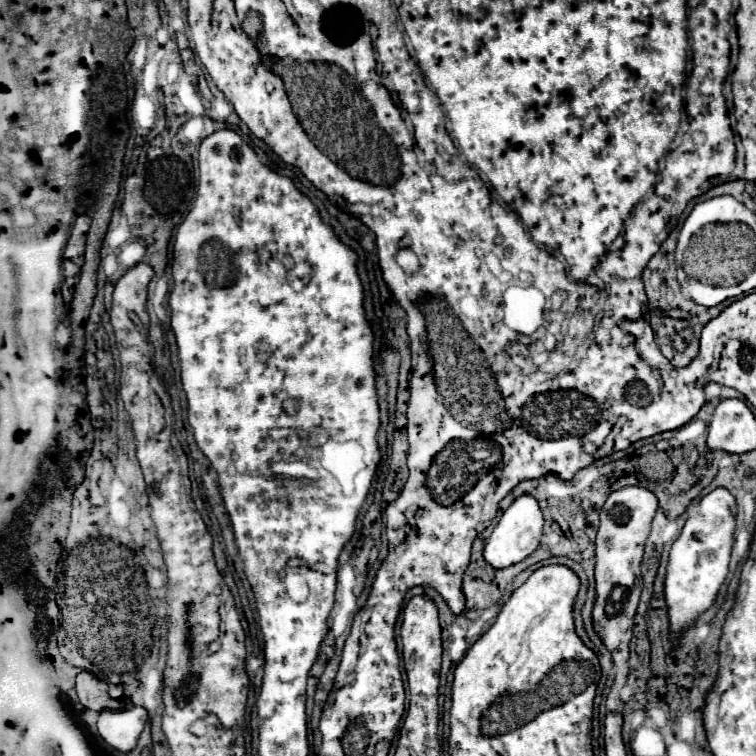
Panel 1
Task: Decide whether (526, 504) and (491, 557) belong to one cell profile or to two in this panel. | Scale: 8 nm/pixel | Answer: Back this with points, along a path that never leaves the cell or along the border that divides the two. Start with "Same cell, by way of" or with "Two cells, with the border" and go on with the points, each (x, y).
Same cell, by way of (516, 530)

